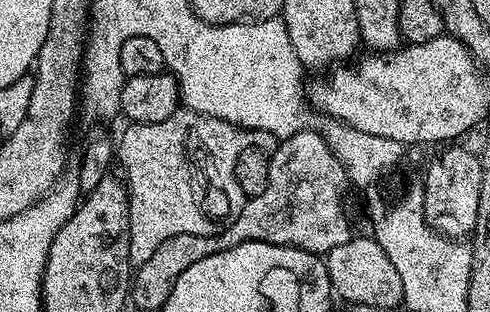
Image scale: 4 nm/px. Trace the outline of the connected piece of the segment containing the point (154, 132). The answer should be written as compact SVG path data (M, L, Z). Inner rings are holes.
M180 110L165 118L165 122L127 126L123 137L117 140L117 164L123 167L127 194L131 197L129 258L132 265L149 262L153 250L177 234L218 236L227 229L227 225L241 214L245 197L241 186L232 183L227 209L214 212L207 208L203 201L203 195L207 192L207 159L211 152L219 156L226 152L238 154L248 146L271 146L276 140L267 131L239 128L221 118L190 110Z

